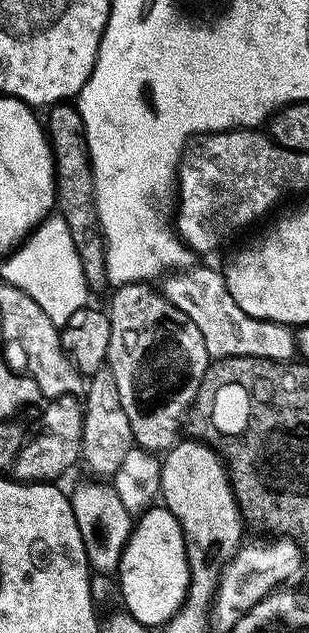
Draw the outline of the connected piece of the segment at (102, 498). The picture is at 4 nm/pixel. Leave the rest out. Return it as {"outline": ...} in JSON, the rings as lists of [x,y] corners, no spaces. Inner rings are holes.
{"outline":[[[91,480],[79,486],[75,494],[70,495],[71,507],[75,513],[77,524],[81,528],[81,536],[85,540],[87,555],[91,561],[91,569],[95,574],[114,575],[123,560],[123,552],[127,549],[133,533],[133,514],[125,508],[118,498],[114,485],[103,480]]]}

